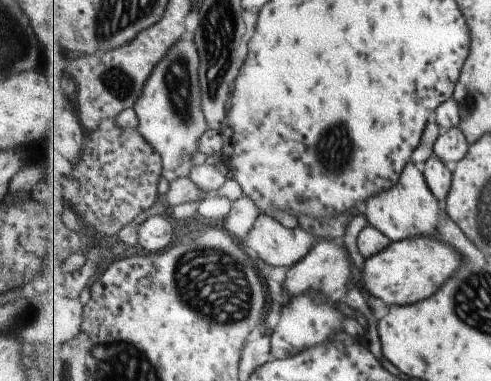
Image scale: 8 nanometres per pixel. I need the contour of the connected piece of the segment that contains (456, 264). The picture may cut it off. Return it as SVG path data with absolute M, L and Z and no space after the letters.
M413 237L399 242L392 242L385 251L364 259L362 276L359 276L359 279L366 292L368 291L374 297L382 300L386 306L406 307L431 298L460 266L461 255L457 249L442 243L434 237Z

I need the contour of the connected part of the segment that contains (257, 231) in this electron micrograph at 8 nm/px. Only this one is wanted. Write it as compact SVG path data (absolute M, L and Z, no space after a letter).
M260 213L249 234L241 238L245 247L253 248L268 268L290 269L303 260L315 246L315 236L299 228L285 228L267 213Z

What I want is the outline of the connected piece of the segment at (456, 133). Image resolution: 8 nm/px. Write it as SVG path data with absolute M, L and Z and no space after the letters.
M459 126L441 130L433 144L434 154L450 167L463 160L469 148L467 137Z

